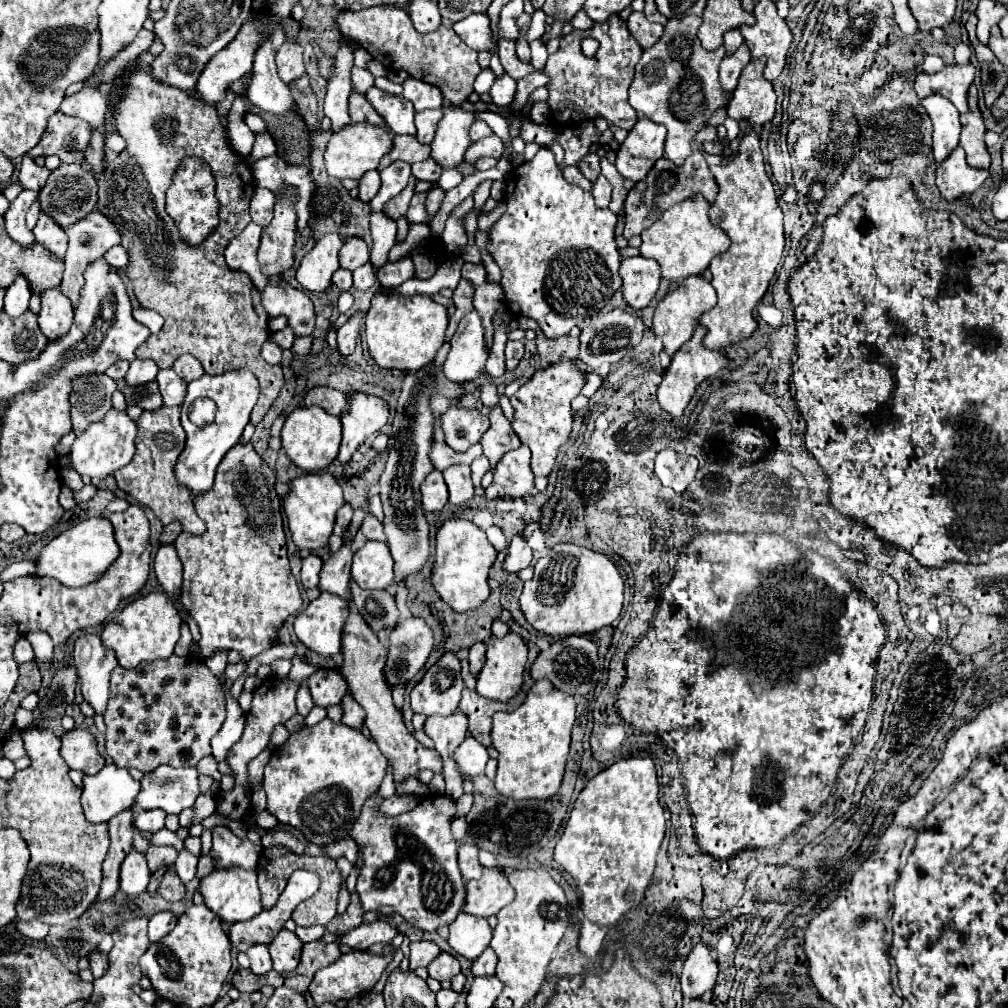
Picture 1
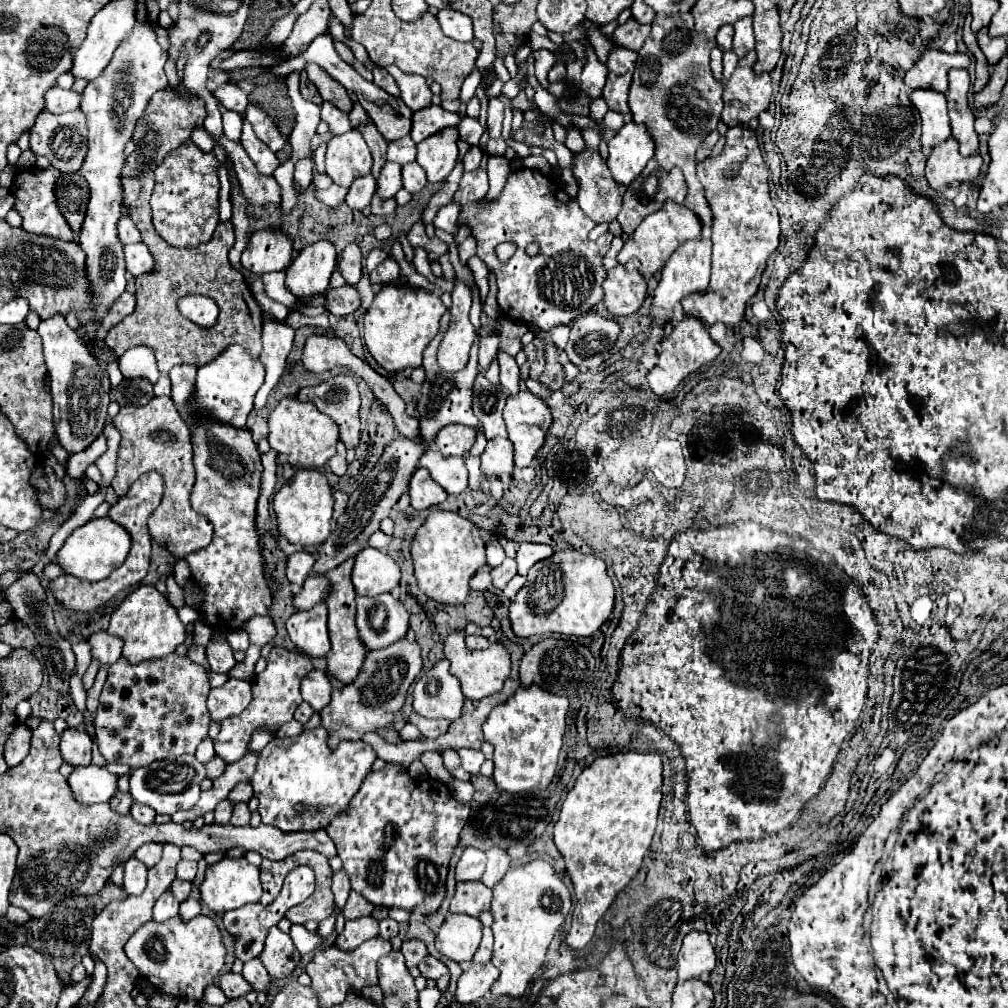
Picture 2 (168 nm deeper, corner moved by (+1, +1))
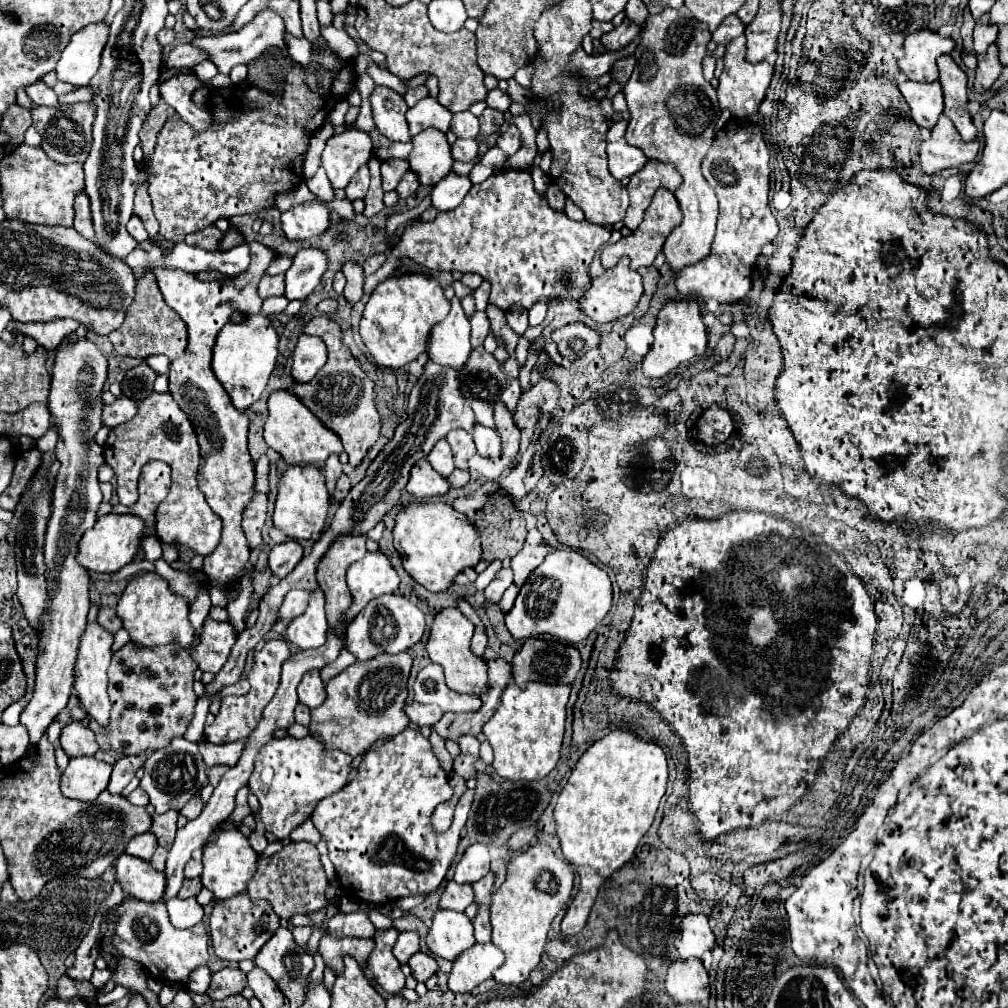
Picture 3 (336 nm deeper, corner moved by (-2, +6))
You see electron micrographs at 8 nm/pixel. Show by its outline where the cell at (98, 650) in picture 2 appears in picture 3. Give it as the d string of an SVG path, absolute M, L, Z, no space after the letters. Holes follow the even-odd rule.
M102 606L100 608L100 612L98 612L98 624L102 624L112 634L116 634L122 628L122 622L120 622L116 610L114 608L108 608L108 606Z

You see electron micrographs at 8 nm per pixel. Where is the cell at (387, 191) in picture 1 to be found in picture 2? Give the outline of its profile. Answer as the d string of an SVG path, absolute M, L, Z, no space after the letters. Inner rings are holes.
M385 163L379 179L377 179L377 195L381 199L393 199L395 193L403 187L403 177L401 177L401 165L399 163Z

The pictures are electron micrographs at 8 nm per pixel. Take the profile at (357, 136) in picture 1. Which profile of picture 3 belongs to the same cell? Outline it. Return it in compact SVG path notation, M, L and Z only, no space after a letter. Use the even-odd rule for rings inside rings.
M346 130L326 140L322 152L322 168L332 188L346 188L356 170L370 160L372 140L362 130Z

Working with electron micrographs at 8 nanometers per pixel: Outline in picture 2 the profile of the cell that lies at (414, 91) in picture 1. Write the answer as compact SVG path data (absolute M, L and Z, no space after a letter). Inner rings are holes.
M387 67L387 71L395 77L399 89L401 89L401 99L403 103L411 109L411 111L419 111L423 107L431 105L431 89L425 83L425 77L421 75L407 75L403 71L399 71L397 67Z

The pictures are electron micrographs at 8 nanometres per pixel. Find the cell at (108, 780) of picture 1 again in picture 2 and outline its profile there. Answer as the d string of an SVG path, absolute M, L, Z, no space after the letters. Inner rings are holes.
M97 765L75 767L67 781L73 789L75 799L83 805L111 803L113 795L119 791L117 787L119 777Z

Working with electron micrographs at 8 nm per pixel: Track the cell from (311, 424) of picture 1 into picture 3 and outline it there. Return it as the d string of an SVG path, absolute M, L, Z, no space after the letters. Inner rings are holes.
M278 390L268 398L268 420L264 424L264 440L276 450L286 464L316 464L324 462L330 454L342 452L342 442L290 392Z

